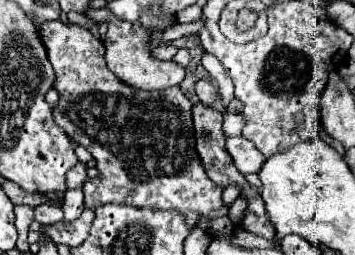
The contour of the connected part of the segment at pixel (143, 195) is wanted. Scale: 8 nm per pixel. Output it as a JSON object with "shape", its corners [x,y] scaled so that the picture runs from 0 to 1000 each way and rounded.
{"shape":[[[135,82],[107,98],[135,192],[135,231],[158,271],[158,333],[169,396],[152,420],[158,482],[192,522],[192,537],[237,569],[270,624],[276,694],[237,718],[237,812],[276,820],[299,796],[383,804],[389,820],[462,820],[518,843],[535,898],[558,890],[563,859],[608,859],[642,843],[648,804],[625,788],[631,741],[608,725],[575,671],[569,624],[552,592],[552,537],[541,514],[541,404],[518,380],[501,333],[451,357],[377,349],[344,325],[293,239],[293,176],[237,106],[180,98],[175,82]]]}

